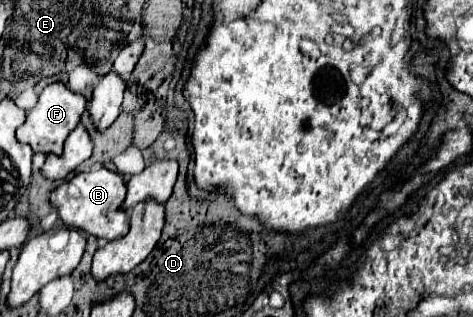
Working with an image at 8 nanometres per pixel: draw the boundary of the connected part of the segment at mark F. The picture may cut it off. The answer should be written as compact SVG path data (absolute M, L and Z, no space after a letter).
M62 81L50 83L50 85L40 93L40 99L38 99L36 107L28 113L26 123L24 123L22 127L18 127L16 137L20 139L20 143L28 143L34 151L60 155L68 133L80 123L80 117L82 117L82 113L84 113L84 109L86 109L86 103L88 103L88 101L86 101L82 95L70 91Z

